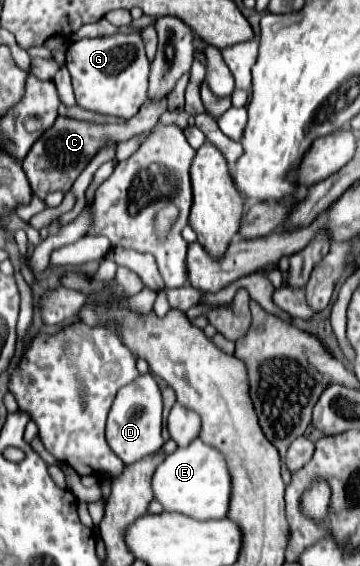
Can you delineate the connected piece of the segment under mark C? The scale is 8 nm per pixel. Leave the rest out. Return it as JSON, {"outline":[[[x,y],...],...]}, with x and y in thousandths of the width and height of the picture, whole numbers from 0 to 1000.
{"outline":[[[403,180],[364,212],[347,219],[258,219],[258,216],[231,216],[231,212],[203,212],[203,208],[158,208],[147,226],[125,233],[81,265],[81,272],[64,283],[64,300],[81,314],[81,325],[92,339],[125,353],[136,339],[153,336],[192,336],[214,311],[236,300],[236,293],[253,286],[253,279],[297,254],[297,247],[325,251],[325,247],[358,247],[403,230],[419,230],[436,219],[436,208],[464,194],[464,180]]]}

